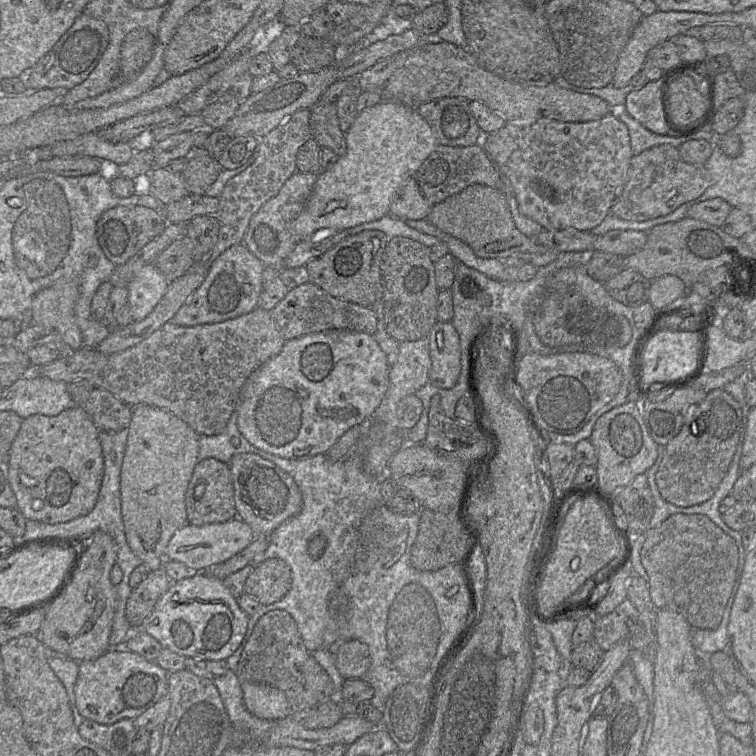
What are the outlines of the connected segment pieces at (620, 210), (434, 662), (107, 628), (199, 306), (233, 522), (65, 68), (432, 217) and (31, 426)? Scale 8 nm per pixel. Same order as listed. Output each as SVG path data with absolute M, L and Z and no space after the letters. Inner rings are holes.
M671 145L654 146L632 157L627 182L610 212L628 221L655 219L697 199L710 185L711 176L703 164L686 163Z
M235 410L232 413L226 427L221 433L216 435L199 435L199 452L198 452L199 460L207 458L215 458L218 459L219 461L229 463L231 458L239 453L258 454L262 458L275 463L278 467L280 467L282 470L284 470L293 477L297 486L299 487L302 496L302 507L299 513L281 523L270 534L270 543L268 547L262 553L256 555L251 561L251 563L254 566L256 566L262 561L269 558L279 558L284 560L289 565L292 572L291 589L279 601L271 603L269 605L263 605L260 608L258 607L256 613L249 616L250 618L245 636L248 636L249 633L252 633L254 626L256 625L257 621L262 615L271 610L281 609L287 611L292 616L303 639L304 645L310 652L327 647L327 649L330 650L335 655L335 647L339 645L341 642L352 639L364 642L365 644L367 644L370 651L371 666L361 679L366 681L374 689L374 696L370 702L381 711L383 711L385 702L387 701L389 696L398 686L411 682L415 679L418 679L424 676L426 673L432 673L430 678L431 682L431 680L435 676L439 675L440 670L447 661L450 653L457 647L460 639L470 628L473 621L473 605L471 596L465 585L463 575L458 563L447 565L436 571L419 571L411 566L410 553L418 534L420 512L415 512L412 515L397 514L392 512L386 506L381 494L381 485L376 483L375 485L370 484L369 482L366 482L365 479L362 478L361 474L366 474L364 472L365 454L347 453L338 460L330 459L327 456L327 454L318 454L310 458L303 458L303 459L289 459L274 455L272 453L256 448L251 443L249 443L247 439L240 433L237 427L237 413ZM314 534L320 534L323 536L327 536L329 538L329 544L323 556L317 560L313 559L308 553L308 544L311 537ZM334 589L343 589L349 598L349 612L348 612L348 619L346 621L335 620L329 612L330 593Z
M101 530L84 538L87 549L80 559L72 582L46 609L37 634L51 653L76 662L94 660L110 648L109 636L118 606L117 586L110 579L111 569L117 563L116 544L108 533Z
M243 243L231 246L211 263L205 280L170 321L191 327L219 323L251 312L258 307L265 267Z
M239 517L205 525L187 523L178 529L170 539L167 546L167 558L184 563L191 571L204 571L241 552L253 539L254 533L251 527Z
M81 14L53 48L33 66L30 75L24 79L27 89L37 91L45 88L74 88L82 83L96 67L108 44L107 25L99 19Z
M475 184L432 207L427 220L442 232L468 245L484 259L505 260L515 253L533 253L536 243L515 226L506 197L498 190Z
M82 406L55 416L34 414L22 420L9 452L8 478L17 499L17 509L27 520L56 524L88 514L97 503L103 474L99 430Z

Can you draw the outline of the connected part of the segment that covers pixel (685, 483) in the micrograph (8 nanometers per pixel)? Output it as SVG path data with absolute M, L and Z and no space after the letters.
M724 389L709 391L703 401L686 413L678 435L662 447L662 461L655 475L661 496L679 507L690 507L709 500L730 466L741 428L740 404Z

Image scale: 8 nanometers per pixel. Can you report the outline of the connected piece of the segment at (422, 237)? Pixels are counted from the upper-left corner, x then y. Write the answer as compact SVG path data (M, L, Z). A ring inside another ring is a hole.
M389 214L383 216L379 220L363 223L351 229L345 230L349 231L349 235L356 235L363 231L370 230L381 231L388 237L388 239L393 237L405 237L417 241L428 248L440 243L437 238L420 233L417 230L409 227L403 220Z

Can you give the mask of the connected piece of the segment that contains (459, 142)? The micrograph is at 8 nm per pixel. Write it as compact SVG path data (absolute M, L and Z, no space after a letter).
M441 98L422 103L416 110L431 127L438 145L470 147L480 145L484 135L468 103L460 98Z

